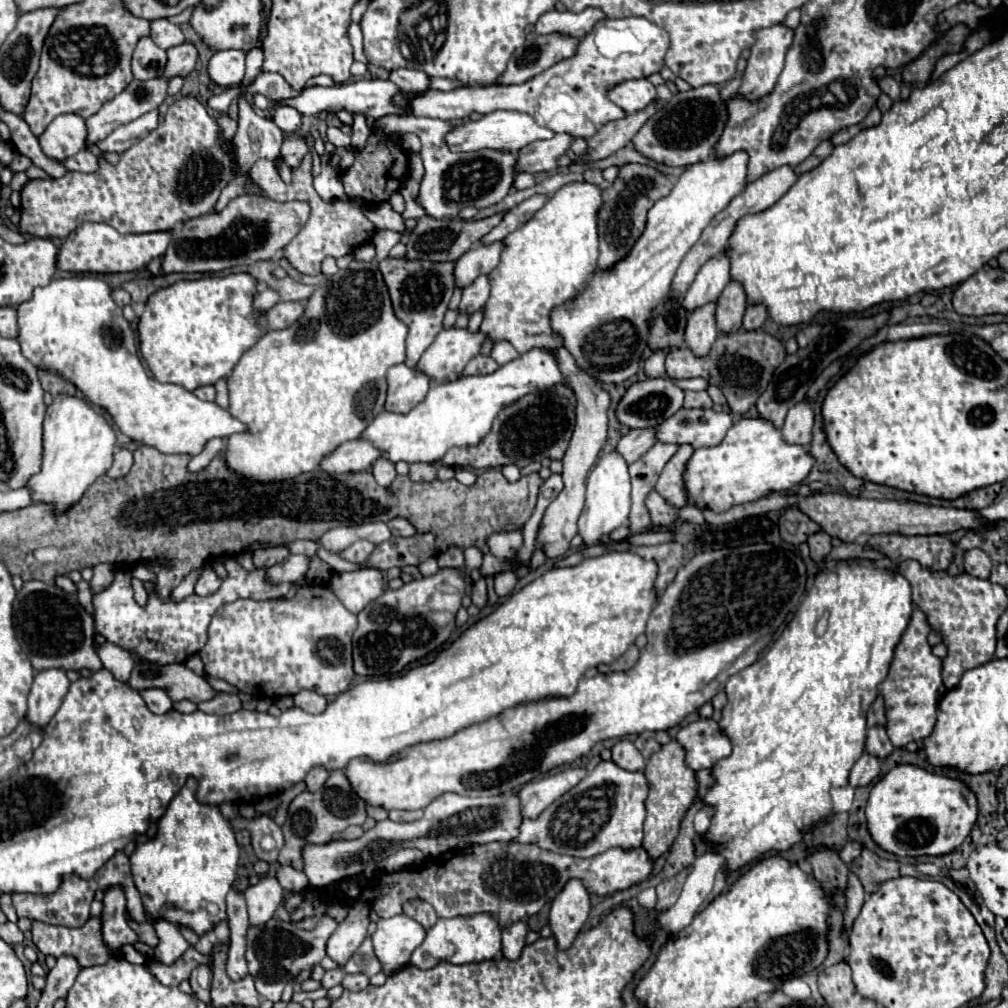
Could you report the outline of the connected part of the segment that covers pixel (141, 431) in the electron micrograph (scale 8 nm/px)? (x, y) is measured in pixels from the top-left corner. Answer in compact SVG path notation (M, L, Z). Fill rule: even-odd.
M74 275L74 277L66 277L66 279L54 279L54 281L52 281L50 285L46 285L46 287L36 287L32 299L28 299L28 301L24 301L24 303L20 303L20 305L16 307L16 311L18 311L18 329L20 329L20 333L18 333L18 343L20 343L20 347L22 347L24 357L30 359L38 369L48 371L48 373L52 373L52 375L60 375L62 379L70 381L78 391L82 391L82 395L84 395L92 405L98 405L98 407L106 409L106 411L110 413L112 421L116 423L116 427L118 427L124 435L128 435L128 437L134 439L134 441L144 443L144 445L156 447L156 449L160 449L162 453L190 453L190 455L198 455L210 439L214 439L214 437L222 437L222 439L224 439L224 437L230 437L232 433L244 431L244 425L242 425L240 421L236 421L226 409L220 409L216 403L200 401L194 393L190 393L188 389L184 389L184 387L180 387L180 385L158 383L156 379L150 379L150 377L148 377L148 373L146 373L142 361L138 359L138 347L136 347L134 331L132 331L130 323L124 319L122 309L112 301L110 293L112 293L112 289L110 289L102 279L98 279L98 277L94 277L94 275Z

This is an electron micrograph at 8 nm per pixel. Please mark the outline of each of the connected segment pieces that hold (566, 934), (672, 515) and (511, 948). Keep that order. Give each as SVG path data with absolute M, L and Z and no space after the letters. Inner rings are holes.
M580 879L568 881L566 887L552 901L548 917L552 935L562 951L572 945L582 925L586 923L588 913L590 913L590 895L584 889L582 881Z
M652 491L648 495L648 511L650 511L650 517L652 517L652 523L656 527L666 527L666 525L672 525L676 519L678 519L678 513L672 505L668 505L656 491Z
M524 921L512 923L508 929L502 931L502 953L504 953L506 959L514 961L514 959L520 957L526 933L528 933L528 927L526 927Z

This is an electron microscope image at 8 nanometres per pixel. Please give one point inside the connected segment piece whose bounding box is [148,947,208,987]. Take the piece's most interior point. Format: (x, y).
(171, 975)

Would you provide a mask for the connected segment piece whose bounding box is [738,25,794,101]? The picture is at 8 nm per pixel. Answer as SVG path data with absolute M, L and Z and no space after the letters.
M784 25L756 31L756 43L750 49L748 67L740 85L740 99L758 101L774 91L776 79L784 67L784 55L792 43L794 31Z

